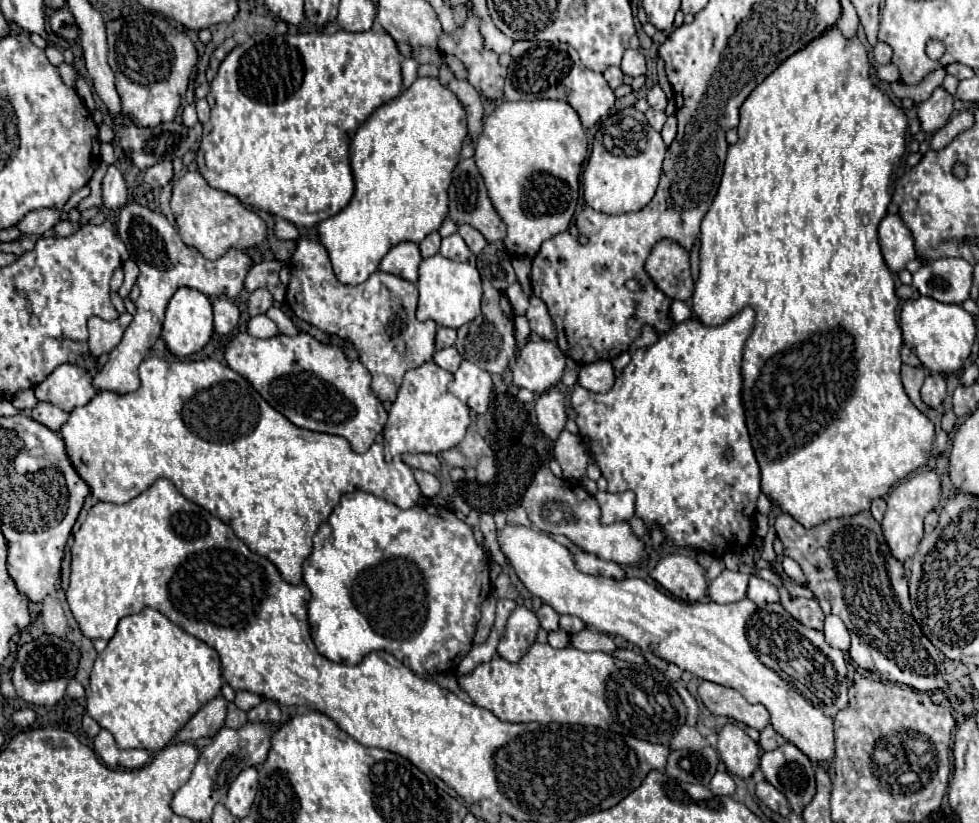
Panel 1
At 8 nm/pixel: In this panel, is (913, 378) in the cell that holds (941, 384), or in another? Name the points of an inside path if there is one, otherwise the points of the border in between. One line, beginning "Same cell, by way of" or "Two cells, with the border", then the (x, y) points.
Two cells, with the border (927, 371), (923, 386), (920, 390), (920, 396), (921, 399), (925, 402), (925, 405), (928, 405), (928, 408), (930, 410)

